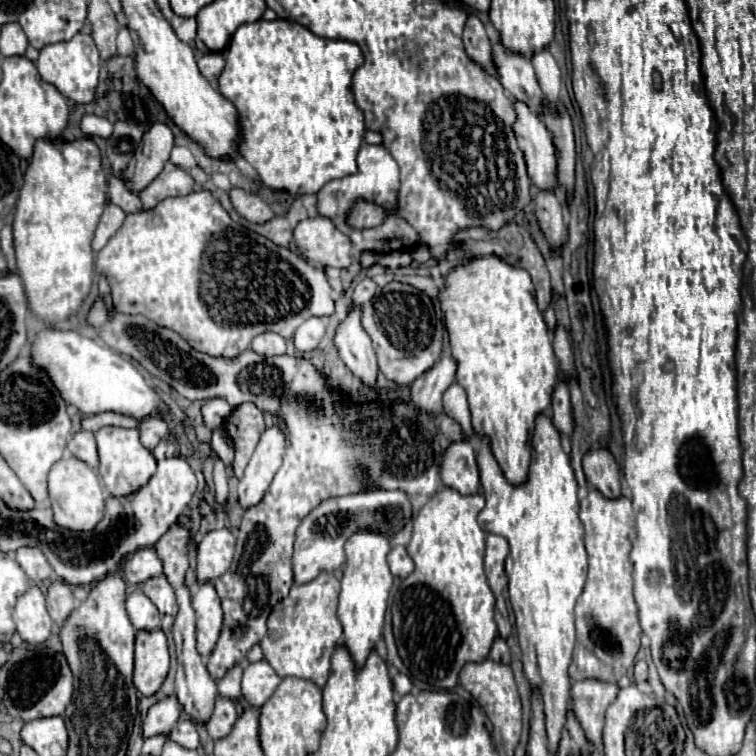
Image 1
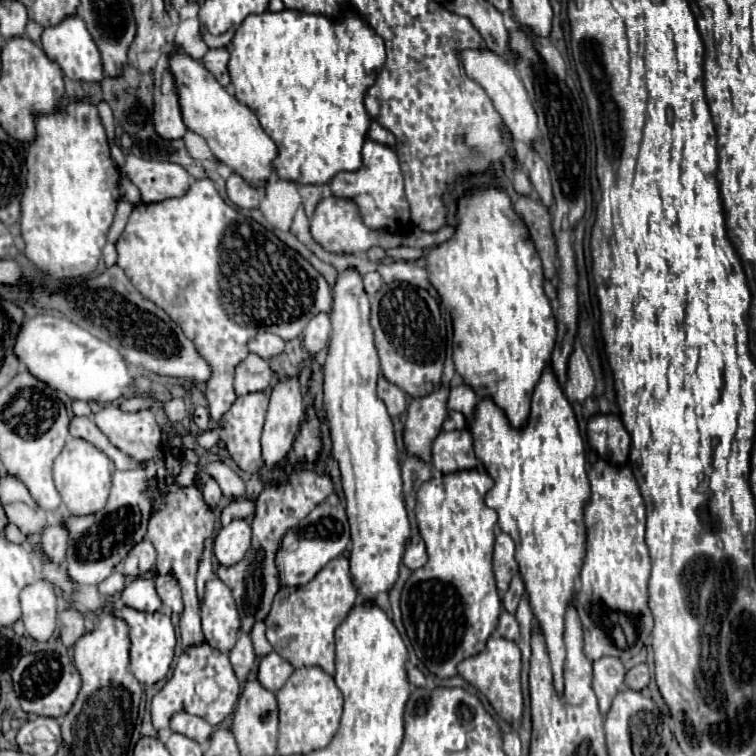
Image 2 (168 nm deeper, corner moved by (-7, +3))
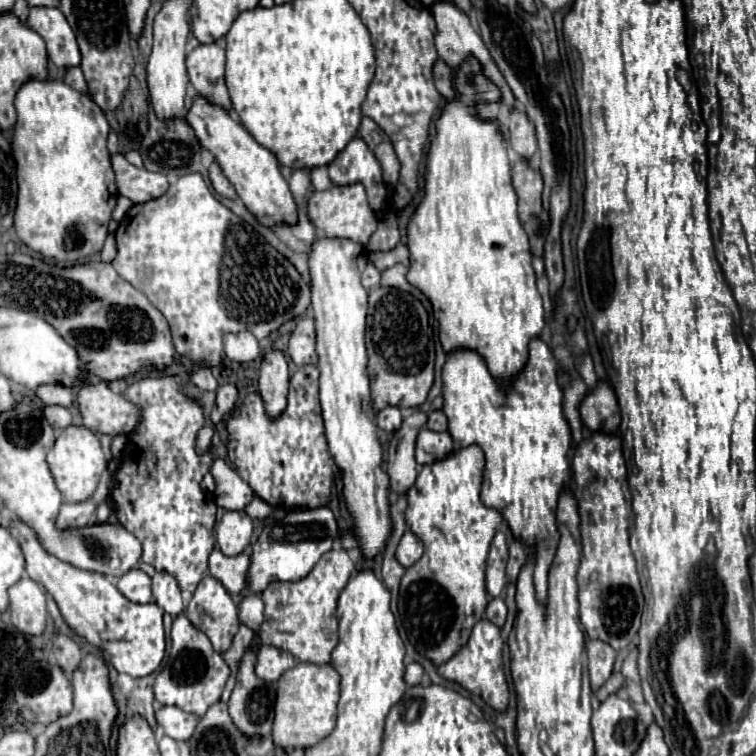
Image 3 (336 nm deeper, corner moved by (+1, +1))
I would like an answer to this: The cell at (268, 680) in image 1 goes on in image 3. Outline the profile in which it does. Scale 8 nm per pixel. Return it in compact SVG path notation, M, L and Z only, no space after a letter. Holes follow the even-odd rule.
M261 645L259 653L257 653L257 663L255 663L255 673L259 679L265 681L277 681L287 669L291 669L295 665L295 657L287 651L275 649L275 647L267 647Z

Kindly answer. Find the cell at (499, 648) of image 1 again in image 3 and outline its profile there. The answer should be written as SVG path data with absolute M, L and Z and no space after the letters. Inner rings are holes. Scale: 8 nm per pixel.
M501 597L491 599L491 603L487 605L487 619L489 619L491 623L495 623L497 627L503 627L503 625L505 625L507 607L505 607L505 601L503 601Z

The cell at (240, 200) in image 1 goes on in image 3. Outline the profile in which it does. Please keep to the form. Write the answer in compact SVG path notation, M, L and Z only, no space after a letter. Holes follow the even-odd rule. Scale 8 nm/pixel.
M213 163L209 167L209 179L211 179L211 185L213 189L221 195L221 197L227 197L227 199L237 199L237 193L233 189L233 185L229 183L229 179L223 175L223 171L219 169L217 163Z

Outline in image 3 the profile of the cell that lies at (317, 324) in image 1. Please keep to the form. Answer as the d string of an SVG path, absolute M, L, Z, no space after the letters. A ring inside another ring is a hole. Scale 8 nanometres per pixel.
M301 317L289 339L289 357L295 365L307 365L317 361L315 353L315 327L311 317Z

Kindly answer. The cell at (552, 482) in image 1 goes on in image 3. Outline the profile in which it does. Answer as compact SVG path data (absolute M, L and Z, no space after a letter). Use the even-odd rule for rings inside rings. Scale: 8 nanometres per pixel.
M533 339L529 345L529 361L509 391L501 391L495 379L489 375L485 361L475 351L455 351L449 355L443 367L443 413L449 419L449 433L461 447L479 445L485 453L485 479L481 487L483 505L501 511L503 523L511 535L521 541L533 557L533 583L535 595L541 603L547 599L547 575L553 563L559 531L557 531L557 503L559 495L571 483L571 429L563 415L563 389L557 385L557 361L549 347L541 339Z

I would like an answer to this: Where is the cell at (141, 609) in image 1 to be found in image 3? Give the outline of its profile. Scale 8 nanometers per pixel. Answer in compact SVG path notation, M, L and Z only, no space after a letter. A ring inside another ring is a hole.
M131 569L117 579L117 589L133 603L149 603L151 597L151 577L139 569Z

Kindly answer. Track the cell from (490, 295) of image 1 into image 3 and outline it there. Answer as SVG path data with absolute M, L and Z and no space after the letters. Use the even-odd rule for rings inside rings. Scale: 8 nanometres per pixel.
M469 59L457 69L455 85L461 99L447 103L437 119L437 137L427 155L425 197L407 227L407 247L411 253L407 281L429 297L433 315L439 321L443 351L477 351L485 359L485 365L499 387L509 389L529 359L531 339L539 337L543 331L543 299L535 285L529 239L517 217L517 195L511 187L507 141L497 131L499 89L479 73L479 63L475 59ZM467 75L475 77L473 85L465 81ZM477 115L489 121L481 121Z

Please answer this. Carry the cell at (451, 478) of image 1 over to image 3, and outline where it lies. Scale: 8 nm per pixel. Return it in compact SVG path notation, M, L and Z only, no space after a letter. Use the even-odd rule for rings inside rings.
M421 429L415 449L415 457L419 465L435 463L439 459L445 459L449 453L453 453L453 439L449 437L449 433Z

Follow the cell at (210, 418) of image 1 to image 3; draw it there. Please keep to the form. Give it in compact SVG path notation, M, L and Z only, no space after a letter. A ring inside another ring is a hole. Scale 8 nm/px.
M199 173L183 175L169 191L153 201L133 205L115 231L115 271L137 287L165 315L177 353L191 363L223 367L223 335L249 331L257 339L269 337L289 319L303 315L311 305L311 289L295 265L271 247L249 223L221 205Z

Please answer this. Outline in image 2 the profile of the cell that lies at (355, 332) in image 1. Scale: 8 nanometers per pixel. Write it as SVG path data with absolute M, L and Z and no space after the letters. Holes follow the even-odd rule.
M383 375L379 377L377 393L379 393L379 397L385 401L387 411L389 411L389 415L391 415L391 417L397 417L397 415L401 415L401 413L405 411L405 407L407 407L405 393L403 393L397 385L393 385L393 383L385 381L385 377L383 377Z

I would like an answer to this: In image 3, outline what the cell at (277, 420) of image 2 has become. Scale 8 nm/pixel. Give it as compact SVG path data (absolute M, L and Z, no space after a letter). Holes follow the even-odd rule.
M279 351L265 353L259 373L259 395L263 397L265 411L271 419L281 417L281 411L285 411L287 393L289 393L289 369L285 357Z

